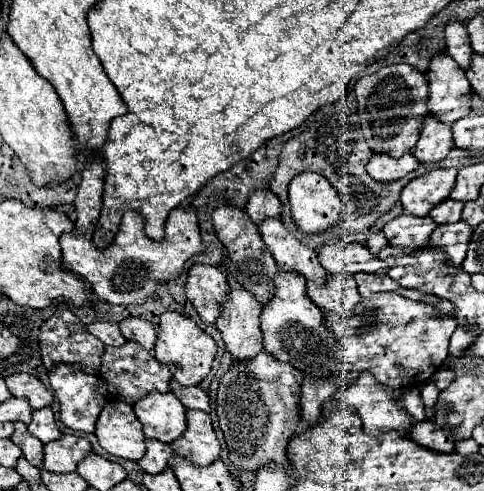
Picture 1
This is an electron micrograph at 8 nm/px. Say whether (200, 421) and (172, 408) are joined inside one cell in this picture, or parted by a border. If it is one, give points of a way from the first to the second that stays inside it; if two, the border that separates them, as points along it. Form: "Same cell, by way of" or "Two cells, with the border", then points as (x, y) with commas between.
Two cells, with the border (171, 445), (171, 442), (174, 442), (175, 440), (177, 440), (177, 438), (180, 438), (183, 435), (183, 432), (185, 432), (186, 430), (187, 409)

